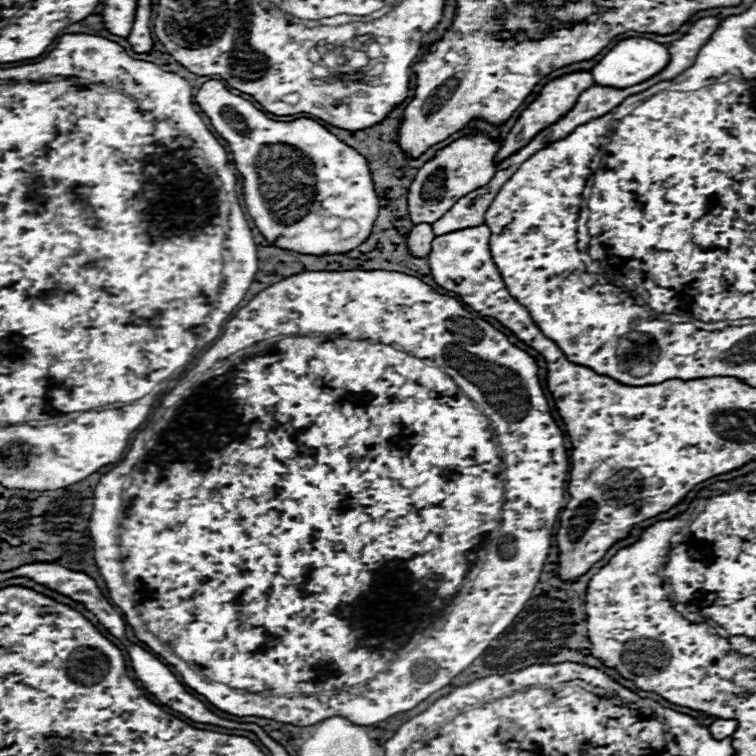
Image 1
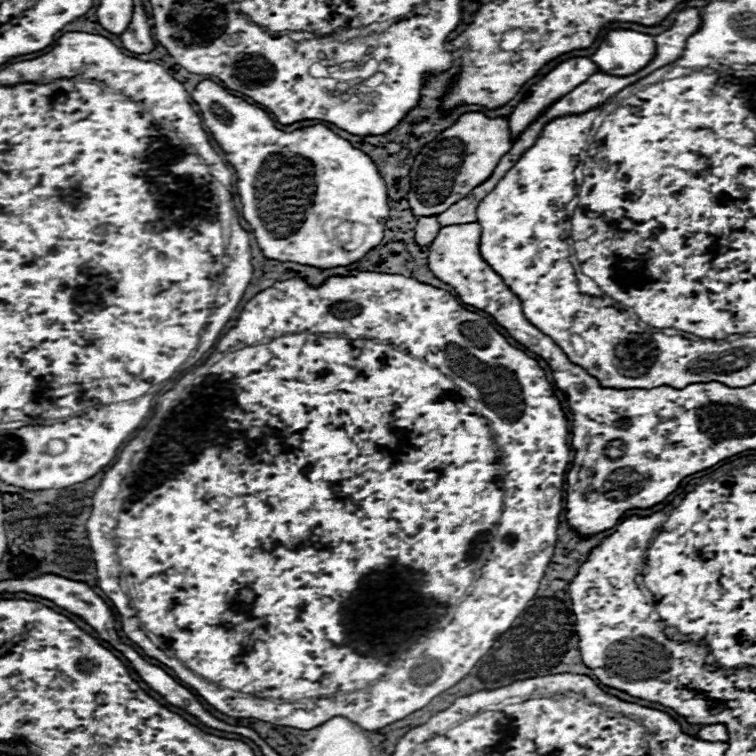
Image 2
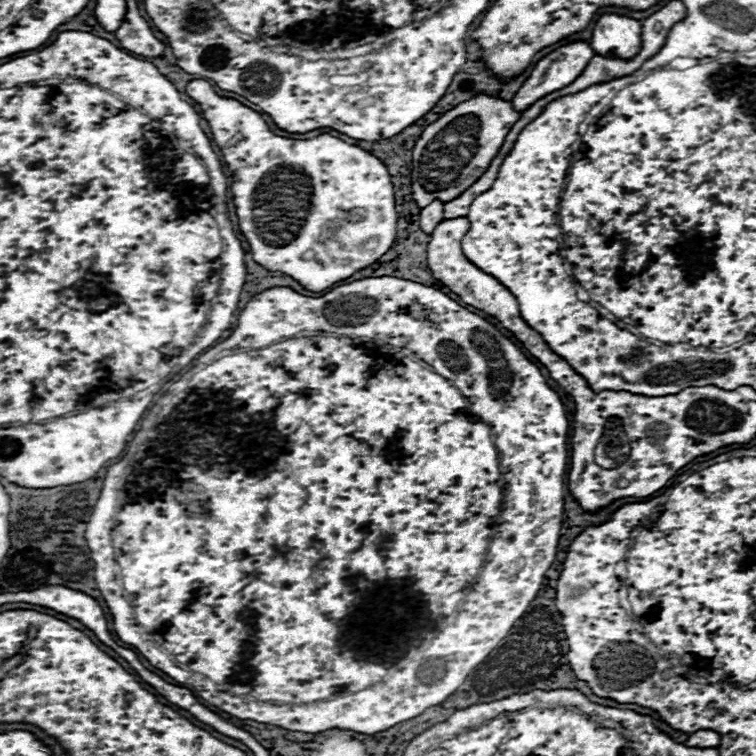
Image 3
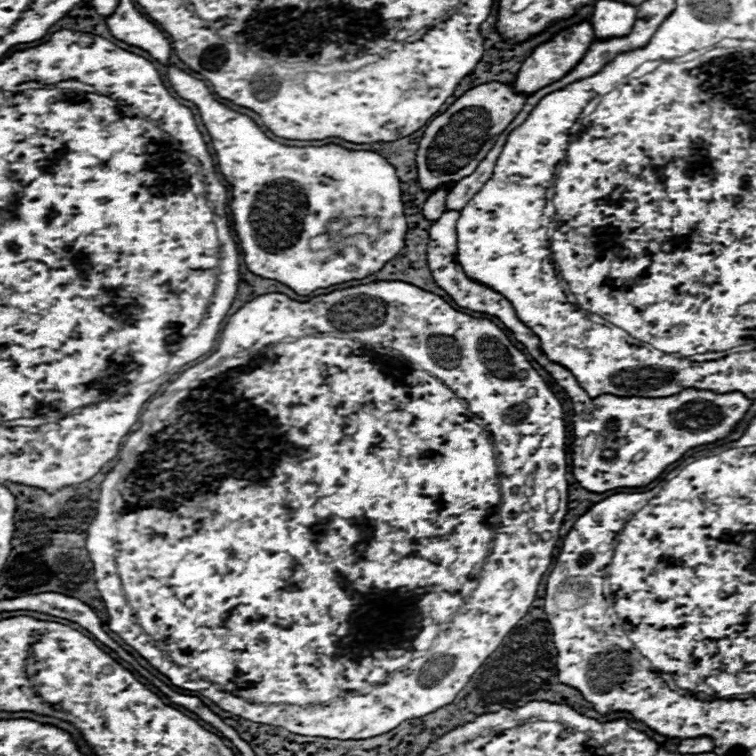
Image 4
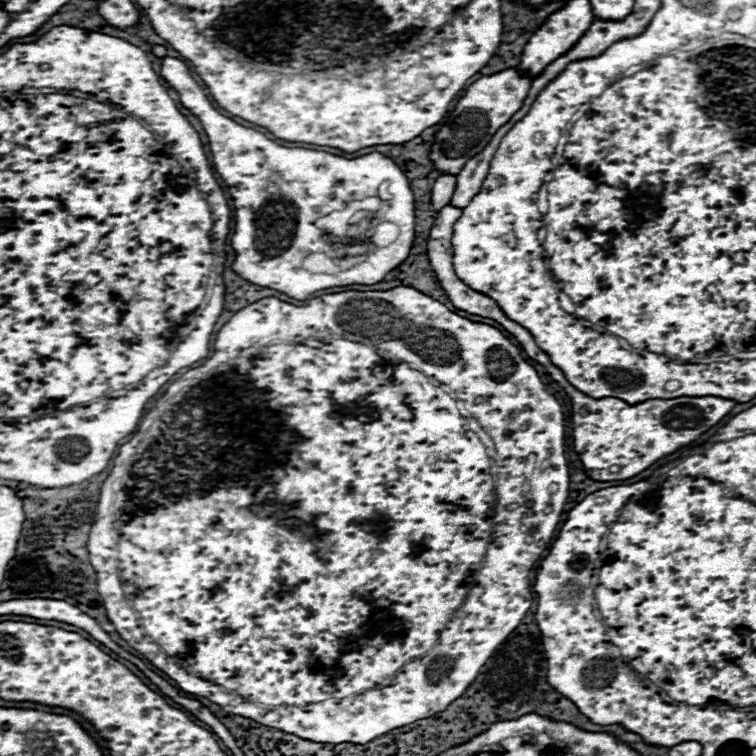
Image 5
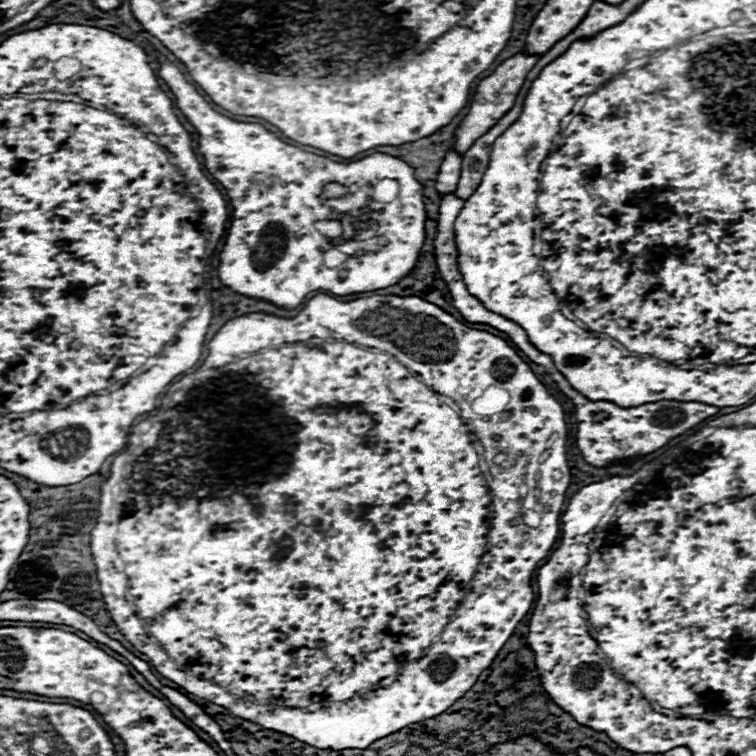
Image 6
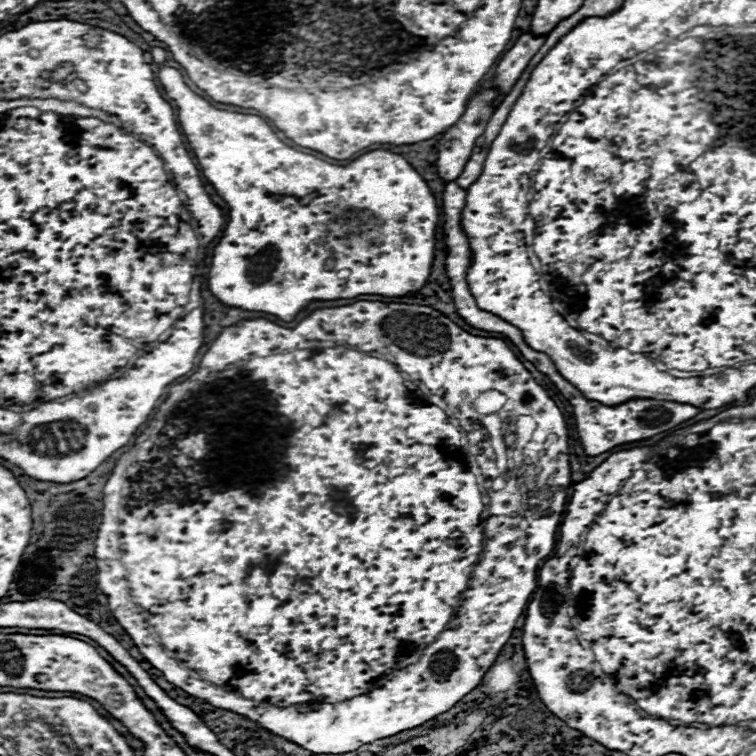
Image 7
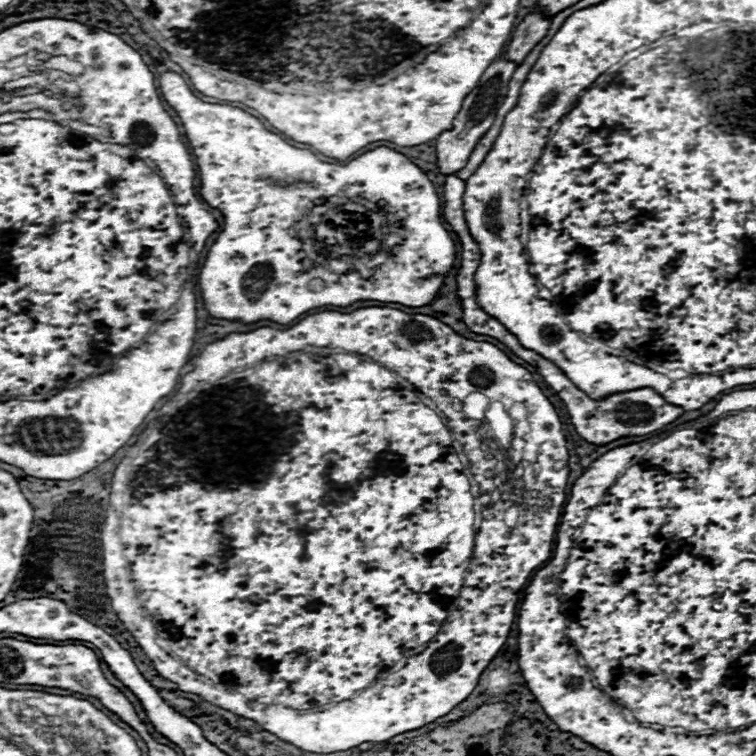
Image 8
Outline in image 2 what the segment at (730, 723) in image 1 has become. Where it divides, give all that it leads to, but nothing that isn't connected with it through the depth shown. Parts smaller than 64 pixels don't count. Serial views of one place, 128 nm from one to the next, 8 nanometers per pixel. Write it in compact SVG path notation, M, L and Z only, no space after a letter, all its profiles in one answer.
M710 724L710 726L704 726L696 738L700 740L708 740L708 742L728 742L728 732L724 728L724 724Z

